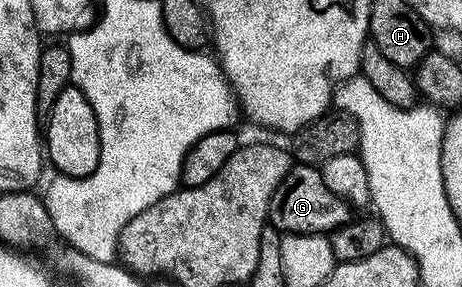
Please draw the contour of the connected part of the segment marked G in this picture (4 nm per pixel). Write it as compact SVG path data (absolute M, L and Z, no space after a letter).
M303 164L293 165L288 174L278 184L268 209L269 223L281 235L324 234L345 226L350 221L349 203L339 198L324 182L324 175L317 167Z

